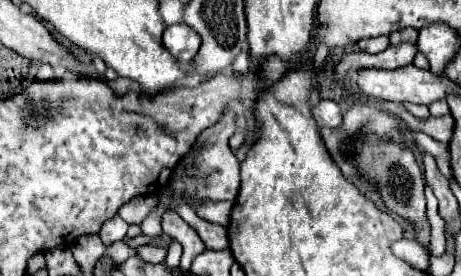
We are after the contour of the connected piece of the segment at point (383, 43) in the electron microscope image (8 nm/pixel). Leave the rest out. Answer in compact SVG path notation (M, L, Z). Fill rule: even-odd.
M379 36L379 38L363 38L357 42L359 50L365 50L365 52L381 52L389 46L389 38L385 36Z

